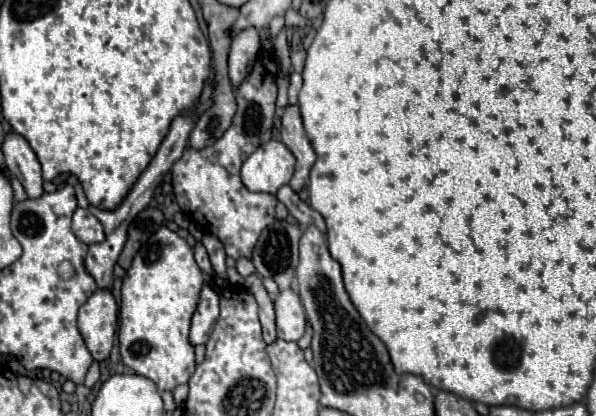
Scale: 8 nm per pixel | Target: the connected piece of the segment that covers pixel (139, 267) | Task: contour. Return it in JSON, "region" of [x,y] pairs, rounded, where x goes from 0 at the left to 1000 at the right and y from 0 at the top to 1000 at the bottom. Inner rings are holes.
{"region":[[[268,546],[235,594],[205,675],[198,791],[205,868],[232,901],[258,916],[268,940],[289,940],[302,921],[315,921],[329,887],[315,796],[339,685],[342,656],[326,627],[322,594],[282,546]]]}

